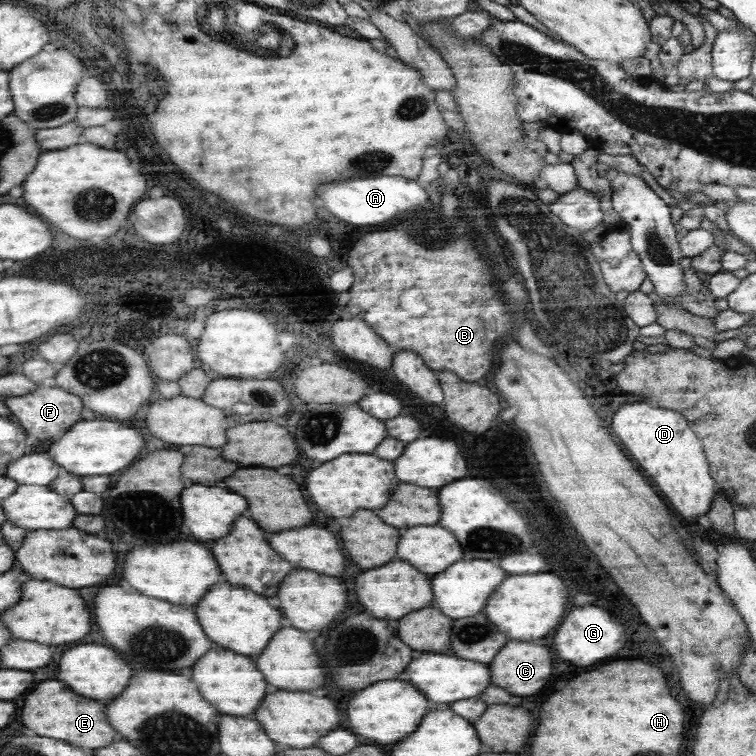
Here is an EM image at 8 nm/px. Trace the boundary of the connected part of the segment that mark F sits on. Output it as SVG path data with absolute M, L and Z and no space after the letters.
M40 386L32 394L6 398L4 402L10 408L14 420L18 420L21 425L24 424L23 427L27 429L28 434L32 434L40 440L52 440L56 436L66 434L74 427L76 420L80 420L80 410L84 408L82 400L75 394L70 394L62 388L46 388L46 386Z

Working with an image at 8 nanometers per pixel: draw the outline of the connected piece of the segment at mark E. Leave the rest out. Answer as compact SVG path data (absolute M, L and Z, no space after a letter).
M46 680L36 686L36 692L30 692L24 700L24 706L20 708L22 724L36 730L40 736L48 736L54 740L64 740L68 744L80 744L80 748L102 748L110 746L116 740L122 740L124 736L108 726L106 720L106 704L96 702L92 698L84 698L72 690L68 690L58 680Z

